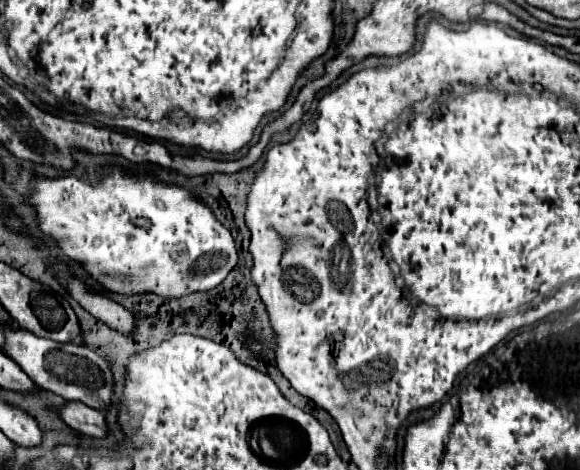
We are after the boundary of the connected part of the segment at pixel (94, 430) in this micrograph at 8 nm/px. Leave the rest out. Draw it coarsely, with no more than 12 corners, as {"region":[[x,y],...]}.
{"region":[[67,403],[61,419],[89,437],[107,437],[105,415],[83,403]]}

